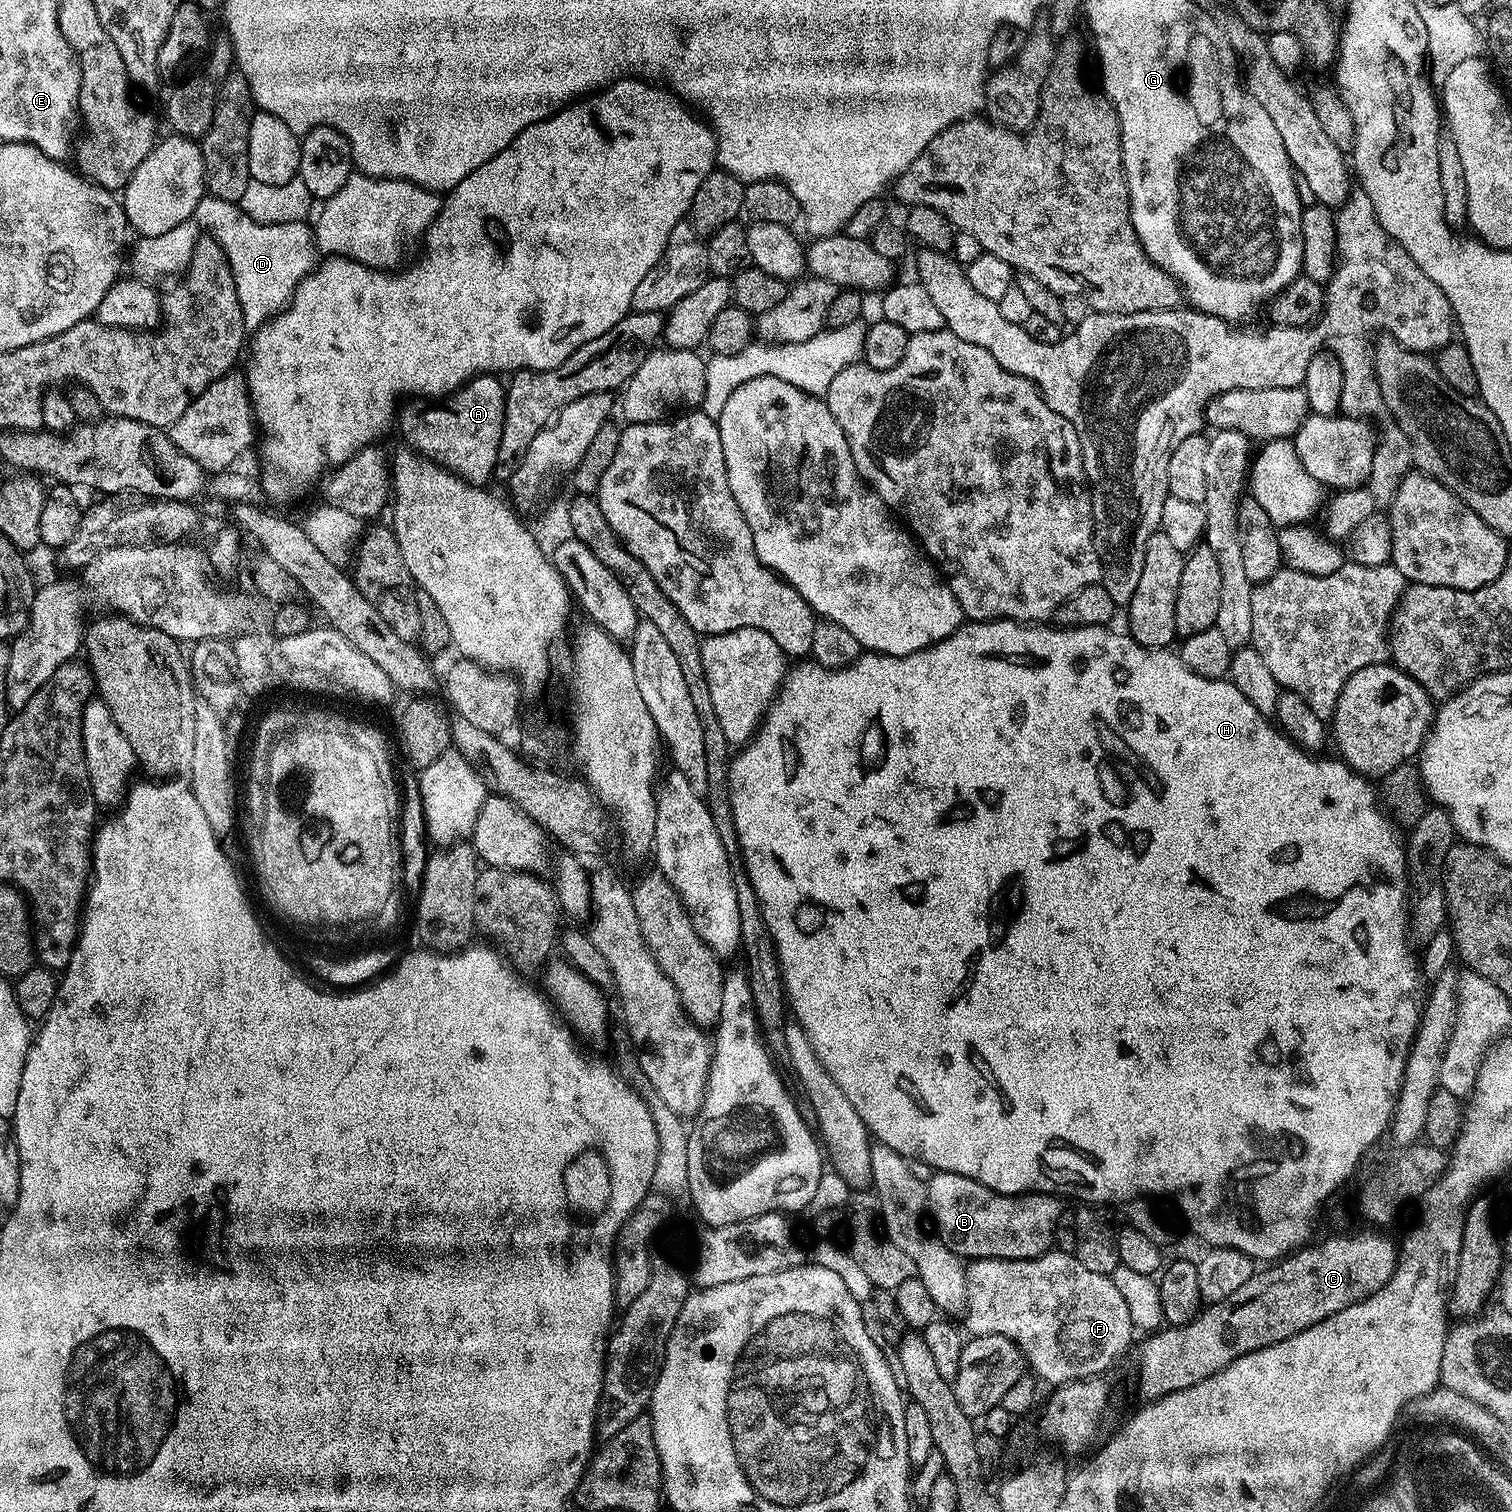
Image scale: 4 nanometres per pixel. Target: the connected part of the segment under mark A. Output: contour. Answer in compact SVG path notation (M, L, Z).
M481 374L463 384L457 392L443 398L412 398L407 401L409 404L401 403L398 408L398 424L400 420L400 432L408 443L405 445L426 459L441 464L447 472L452 472L467 484L487 485L487 480L493 479L492 470L498 454L498 442L502 442L504 393L496 374Z

